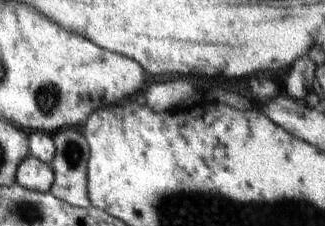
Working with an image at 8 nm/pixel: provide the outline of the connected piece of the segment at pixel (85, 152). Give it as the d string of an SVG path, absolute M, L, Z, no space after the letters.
M66 127L51 134L56 153L50 162L55 175L49 194L74 207L92 206L87 196L87 170L90 146L86 138Z

